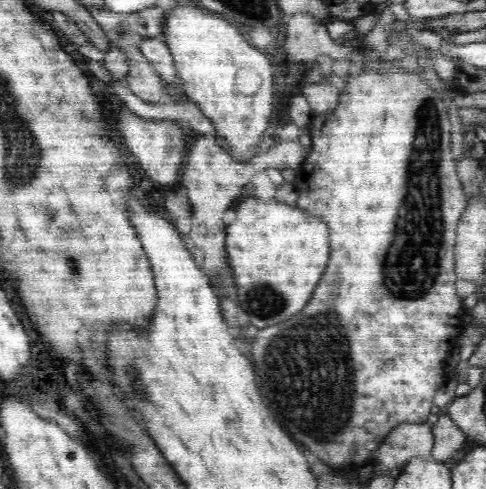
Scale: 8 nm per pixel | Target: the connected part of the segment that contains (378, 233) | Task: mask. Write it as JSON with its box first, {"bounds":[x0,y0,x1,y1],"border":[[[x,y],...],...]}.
{"bounds":[250,55,466,470],"border":[[[385,55],[380,56],[381,60],[388,61],[388,65],[384,68],[383,72],[376,71],[376,69],[371,67],[363,67],[361,72],[358,74],[347,74],[345,79],[345,86],[342,88],[339,103],[335,109],[328,111],[326,113],[317,113],[313,115],[310,120],[307,132],[311,135],[312,145],[309,147],[309,152],[303,161],[303,164],[300,166],[296,179],[294,181],[295,191],[298,195],[296,206],[305,214],[310,214],[313,218],[322,219],[324,224],[328,224],[330,228],[330,264],[310,300],[310,304],[298,314],[294,316],[292,320],[286,320],[282,324],[275,324],[269,327],[264,327],[260,329],[254,340],[251,340],[252,350],[250,354],[250,360],[254,362],[254,372],[256,375],[255,380],[258,382],[260,380],[260,394],[262,398],[266,400],[266,406],[280,406],[280,408],[272,408],[270,412],[274,414],[276,422],[280,422],[290,434],[294,440],[298,440],[298,443],[301,446],[309,448],[310,451],[314,452],[320,460],[323,460],[326,464],[334,466],[339,470],[344,469],[354,469],[354,467],[362,466],[371,461],[371,456],[374,456],[374,452],[378,452],[378,445],[398,426],[402,423],[412,423],[420,424],[426,422],[428,415],[430,414],[430,408],[434,406],[434,396],[436,392],[440,390],[440,386],[448,380],[448,374],[445,373],[444,369],[446,367],[446,361],[451,352],[454,352],[454,348],[457,347],[458,338],[460,334],[464,332],[465,324],[462,323],[463,315],[461,308],[463,307],[462,299],[456,293],[456,280],[459,278],[455,273],[455,241],[457,238],[457,225],[458,221],[461,219],[463,211],[466,210],[466,197],[462,192],[462,185],[456,175],[456,165],[454,157],[452,156],[452,124],[450,123],[448,117],[448,105],[445,101],[442,100],[443,96],[438,92],[435,92],[434,89],[430,87],[428,81],[424,78],[422,74],[412,73],[412,71],[404,71],[398,63],[389,62],[388,58]]]}

